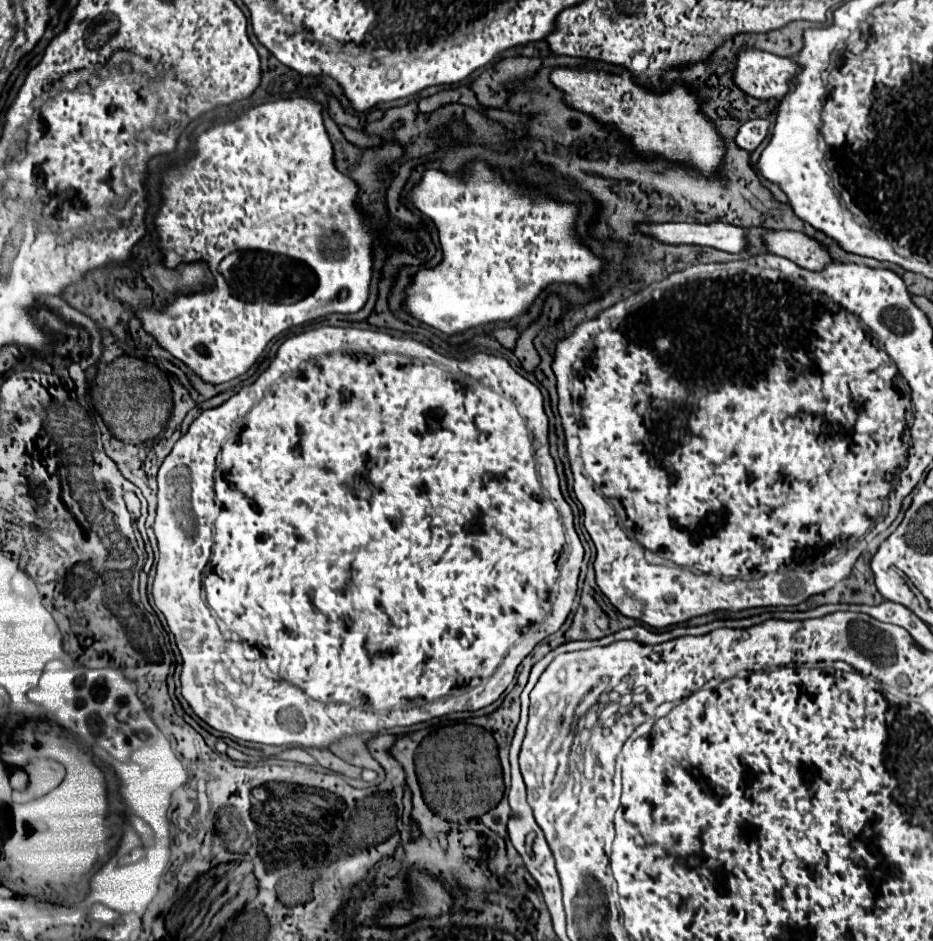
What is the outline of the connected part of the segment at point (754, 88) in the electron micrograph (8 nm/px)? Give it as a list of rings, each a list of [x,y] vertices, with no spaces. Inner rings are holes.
[[[745,48],[737,54],[733,82],[747,96],[783,98],[789,92],[789,78],[793,74],[797,74],[797,66],[791,58]]]

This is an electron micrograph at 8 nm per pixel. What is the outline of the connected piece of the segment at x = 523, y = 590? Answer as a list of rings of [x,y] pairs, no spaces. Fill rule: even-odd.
[[[320,325],[308,329],[303,334],[287,338],[279,346],[277,356],[271,362],[271,366],[253,384],[243,386],[225,404],[201,412],[195,418],[195,422],[189,426],[187,434],[183,434],[177,440],[171,454],[165,458],[165,462],[159,468],[159,474],[157,474],[159,502],[157,502],[157,518],[155,518],[155,526],[153,526],[155,536],[157,536],[157,544],[159,544],[159,562],[157,562],[155,582],[153,582],[153,602],[159,608],[159,612],[165,616],[167,626],[169,626],[171,634],[175,636],[175,644],[177,644],[179,654],[181,654],[181,694],[189,702],[193,712],[203,722],[207,722],[211,728],[215,728],[223,734],[229,734],[233,738],[245,740],[245,742],[257,742],[257,744],[269,744],[269,746],[281,746],[281,748],[289,748],[289,746],[327,748],[331,742],[339,740],[341,736],[376,735],[393,728],[393,726],[413,726],[413,724],[427,722],[427,720],[451,714],[451,712],[471,712],[471,710],[481,710],[481,708],[493,704],[503,694],[503,690],[511,684],[511,680],[515,678],[515,670],[517,670],[519,662],[543,638],[555,634],[563,626],[563,622],[567,620],[567,616],[571,612],[573,598],[578,592],[577,584],[581,560],[583,560],[583,546],[581,546],[581,540],[575,532],[572,509],[561,492],[560,480],[557,480],[557,472],[555,472],[555,462],[549,456],[549,444],[547,444],[549,422],[547,422],[547,414],[543,407],[544,399],[539,387],[529,382],[527,378],[523,378],[521,374],[517,374],[503,356],[491,356],[491,354],[477,352],[471,358],[456,359],[441,355],[430,346],[423,342],[417,342],[410,336],[395,338],[387,332],[374,328],[340,328]],[[513,636],[517,636],[517,640],[521,640],[521,642],[511,642]]]

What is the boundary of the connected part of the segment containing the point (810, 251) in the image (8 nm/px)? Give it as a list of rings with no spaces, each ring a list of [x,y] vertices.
[[[769,230],[761,236],[761,240],[771,254],[787,258],[805,270],[821,270],[825,268],[825,264],[831,262],[825,248],[815,244],[801,232]]]

